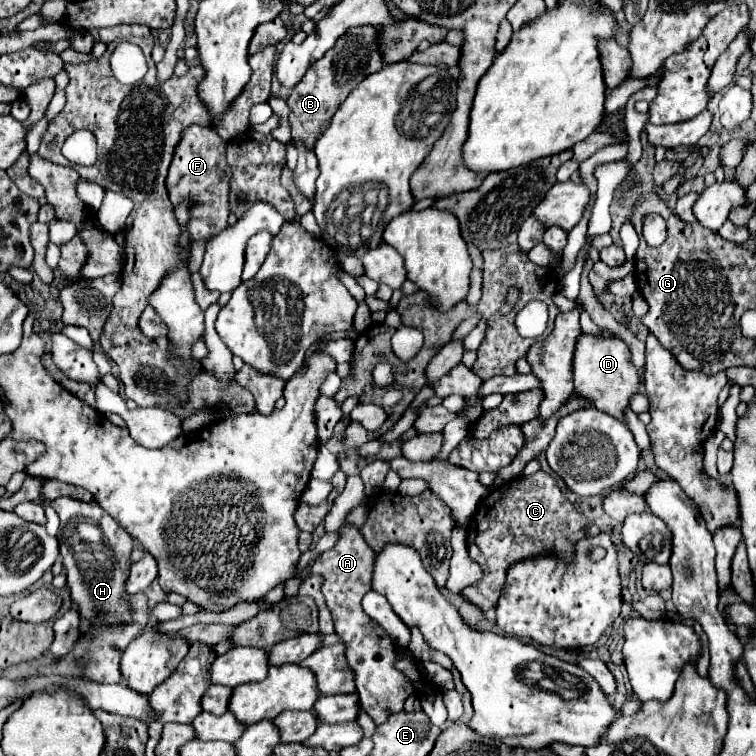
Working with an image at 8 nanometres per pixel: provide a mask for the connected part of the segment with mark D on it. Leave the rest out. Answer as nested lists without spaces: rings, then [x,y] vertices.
[[[582,333],[574,351],[574,393],[582,399],[588,399],[592,407],[608,411],[626,425],[624,413],[630,405],[630,397],[636,395],[638,391],[640,391],[640,375],[632,365],[628,345],[618,337],[600,339]]]

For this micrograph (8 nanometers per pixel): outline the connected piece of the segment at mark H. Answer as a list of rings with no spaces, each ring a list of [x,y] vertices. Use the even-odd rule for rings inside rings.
[[[60,497],[52,501],[60,517],[60,553],[62,563],[68,573],[68,587],[72,591],[74,607],[80,611],[82,621],[90,621],[96,613],[102,619],[130,619],[128,595],[124,591],[124,581],[128,577],[130,567],[130,553],[132,553],[132,537],[98,505],[76,501],[68,497]],[[80,523],[90,523],[100,529],[100,541],[90,543],[80,535]]]

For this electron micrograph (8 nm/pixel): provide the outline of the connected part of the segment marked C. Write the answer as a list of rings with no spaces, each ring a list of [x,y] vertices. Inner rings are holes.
[[[538,471],[528,477],[518,477],[516,481],[508,483],[504,491],[488,493],[478,505],[478,513],[472,519],[472,529],[468,529],[468,553],[482,565],[484,579],[478,585],[466,587],[462,597],[486,613],[498,603],[506,569],[514,561],[530,559],[540,553],[556,553],[570,561],[574,551],[572,545],[598,533],[600,529],[574,509],[550,475]]]

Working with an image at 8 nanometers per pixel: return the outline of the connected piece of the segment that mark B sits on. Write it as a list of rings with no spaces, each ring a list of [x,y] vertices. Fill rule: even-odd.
[[[354,27],[346,35],[342,35],[336,45],[326,51],[322,59],[310,65],[304,79],[292,89],[288,97],[290,107],[290,127],[292,127],[292,141],[302,141],[306,149],[314,149],[316,139],[324,131],[330,117],[336,113],[340,103],[348,97],[348,93],[368,75],[382,69],[382,57],[376,49],[378,27]]]

